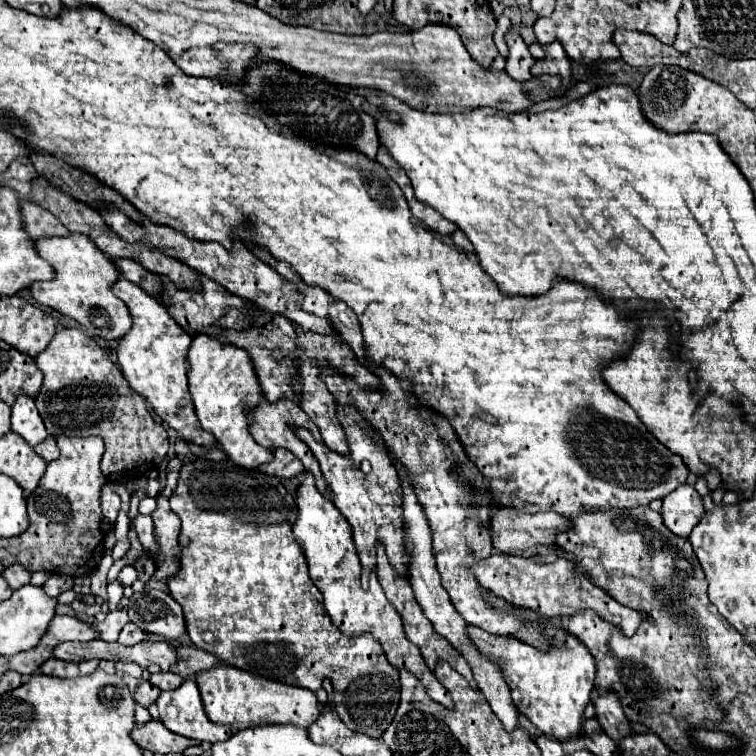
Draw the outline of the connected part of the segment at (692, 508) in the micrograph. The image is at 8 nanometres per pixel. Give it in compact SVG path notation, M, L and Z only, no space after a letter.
M681 485L663 499L663 523L679 537L689 537L705 513L699 493L691 485Z

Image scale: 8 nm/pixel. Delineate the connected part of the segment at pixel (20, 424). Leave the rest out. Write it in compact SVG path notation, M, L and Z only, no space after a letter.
M19 395L15 405L11 407L11 429L21 435L31 447L41 443L47 437L43 419L35 407L33 397Z

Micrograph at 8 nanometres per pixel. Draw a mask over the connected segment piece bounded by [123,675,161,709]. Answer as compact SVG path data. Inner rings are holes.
M123 675L123 679L125 679L125 683L129 685L133 699L135 699L139 705L143 705L145 709L157 701L157 697L159 697L161 691L159 691L155 685L151 685L149 681L145 681L145 679L135 679L135 677L131 677L131 675Z

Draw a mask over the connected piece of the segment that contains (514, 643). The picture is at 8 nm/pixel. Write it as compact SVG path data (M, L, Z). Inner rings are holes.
M543 623L539 629L549 641L549 651L535 649L513 637L499 637L471 625L467 625L467 637L483 655L491 657L489 661L499 665L519 713L529 717L529 721L545 735L567 741L571 735L581 733L583 711L591 701L593 691L595 661L585 645L561 627Z

